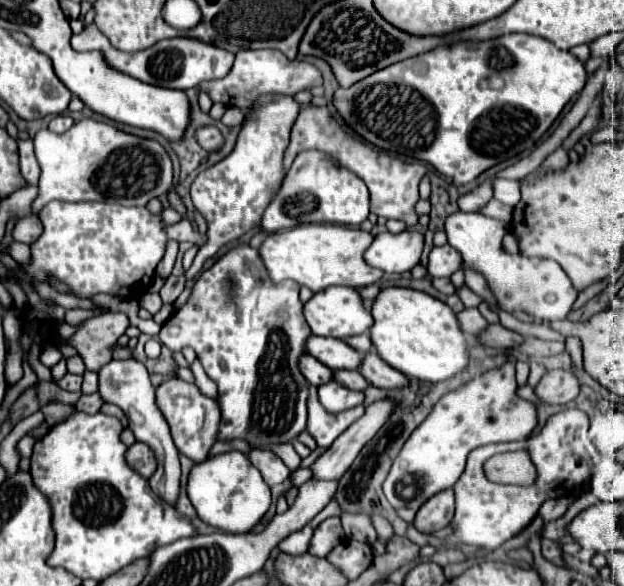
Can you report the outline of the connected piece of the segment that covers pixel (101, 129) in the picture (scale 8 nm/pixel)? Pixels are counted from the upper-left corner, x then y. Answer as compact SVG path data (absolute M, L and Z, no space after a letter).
M79 120L65 134L55 134L49 130L39 130L33 138L35 156L41 164L39 176L39 194L31 202L31 216L39 216L45 204L51 200L61 202L115 202L121 206L145 206L149 200L159 198L169 192L173 180L173 166L163 150L163 146L155 140L143 140L125 132L115 130L113 126L97 120Z

